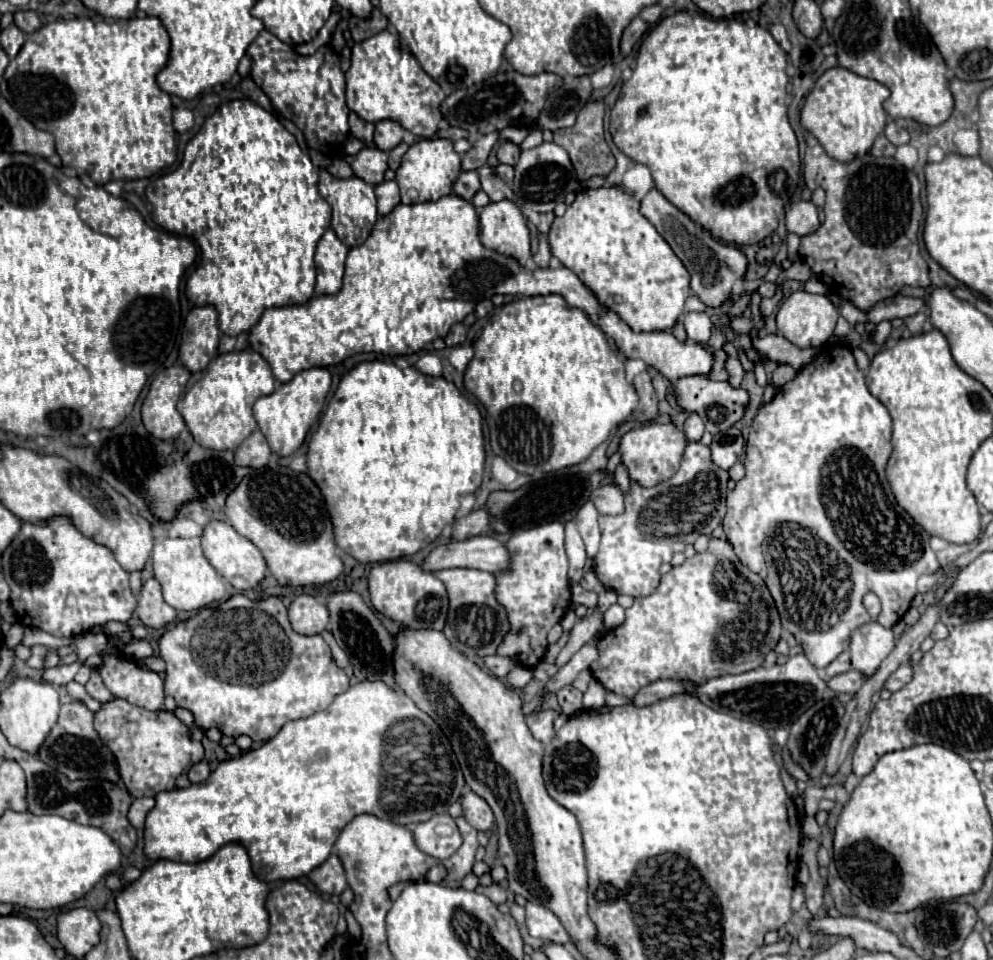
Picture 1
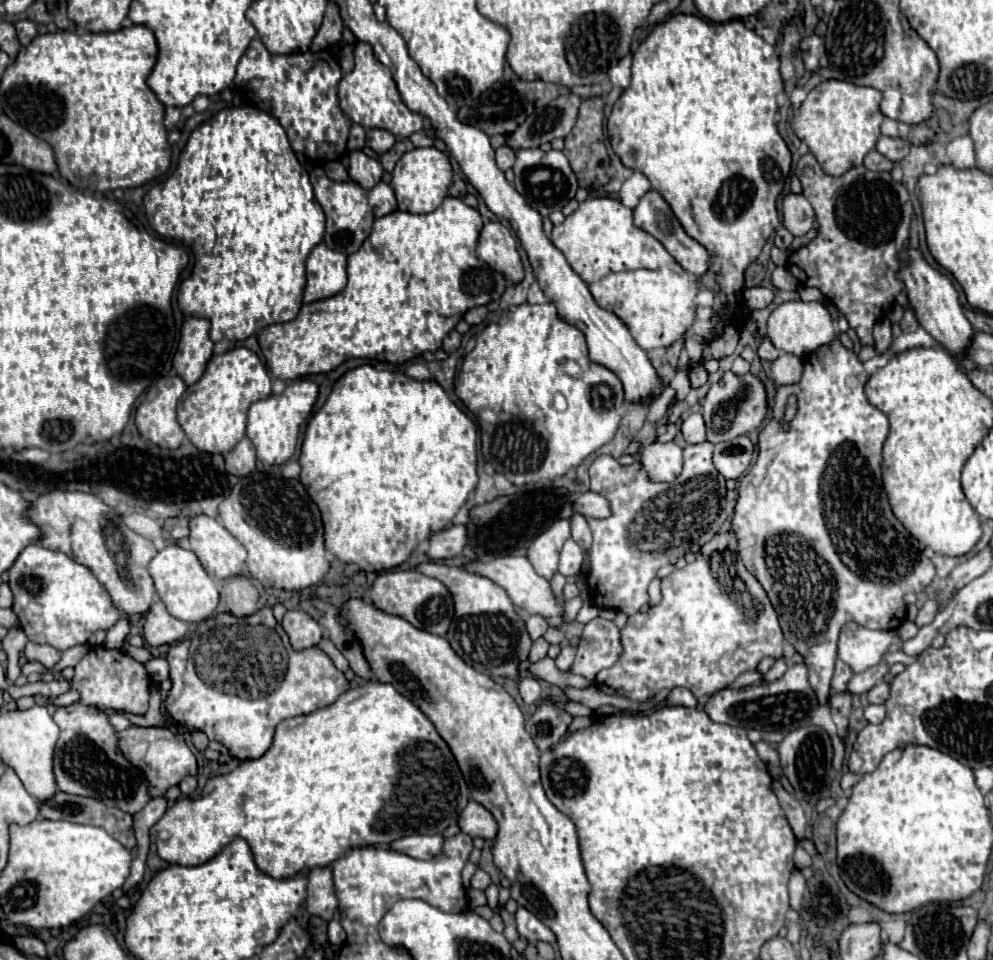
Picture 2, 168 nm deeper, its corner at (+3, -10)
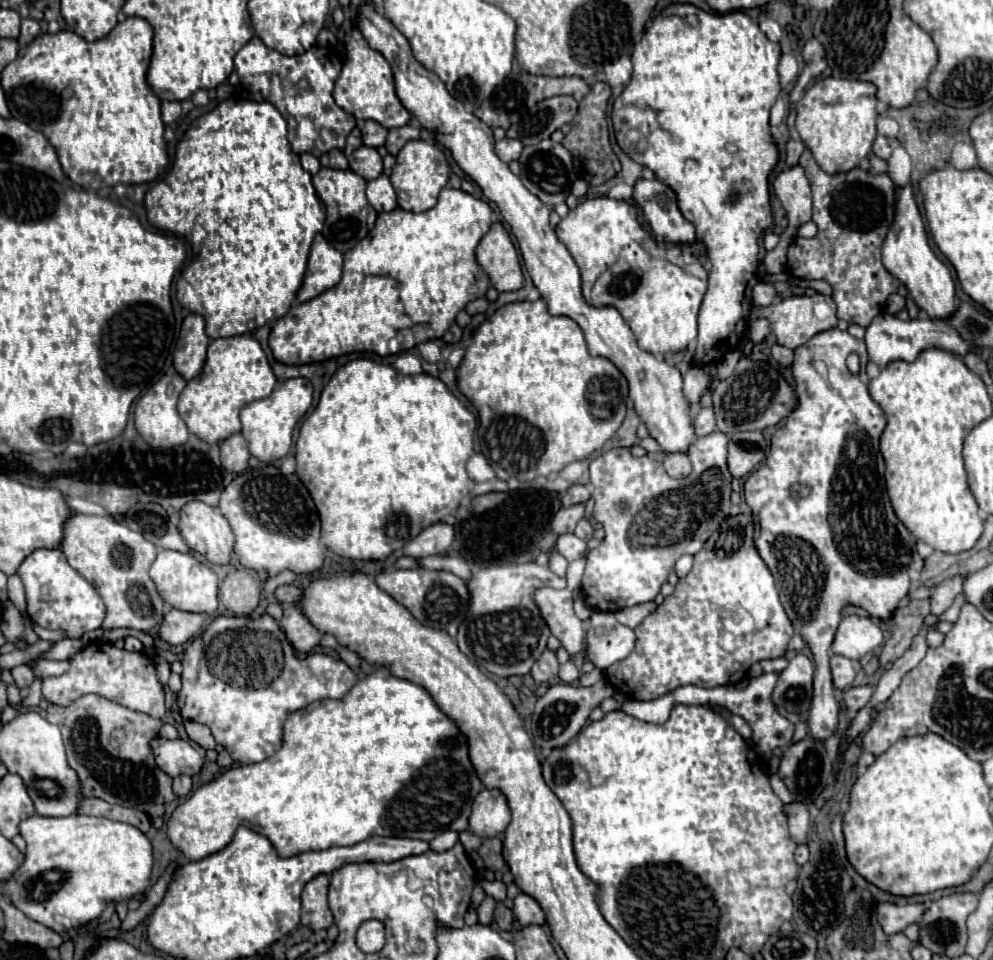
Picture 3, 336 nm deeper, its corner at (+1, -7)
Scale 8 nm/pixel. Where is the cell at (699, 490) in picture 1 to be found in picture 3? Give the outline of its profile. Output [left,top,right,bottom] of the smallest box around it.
[582,431,732,611]

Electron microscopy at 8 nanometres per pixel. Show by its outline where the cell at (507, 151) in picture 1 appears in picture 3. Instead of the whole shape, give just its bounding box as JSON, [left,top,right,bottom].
[496,139,522,163]

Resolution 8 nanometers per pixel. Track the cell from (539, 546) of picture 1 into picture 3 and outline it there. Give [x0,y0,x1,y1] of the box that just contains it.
[552,503,584,535]

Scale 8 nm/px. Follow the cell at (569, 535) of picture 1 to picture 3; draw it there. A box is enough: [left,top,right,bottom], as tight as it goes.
[556,533,586,561]

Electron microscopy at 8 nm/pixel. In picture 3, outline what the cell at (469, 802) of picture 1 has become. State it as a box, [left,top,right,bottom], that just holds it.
[470,789,510,839]

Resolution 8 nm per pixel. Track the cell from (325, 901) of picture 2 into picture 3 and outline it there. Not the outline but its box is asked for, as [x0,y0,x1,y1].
[300,877,332,931]

